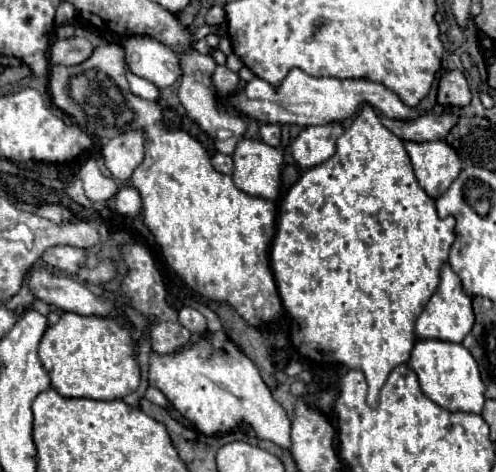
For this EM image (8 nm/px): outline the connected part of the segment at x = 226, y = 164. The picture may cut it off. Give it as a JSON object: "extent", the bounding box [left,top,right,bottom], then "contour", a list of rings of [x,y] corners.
{"extent":[211,154,233,174],"contour":[[[215,154],[211,158],[211,164],[217,172],[221,174],[233,174],[233,158],[231,156],[225,156],[225,154]]]}

